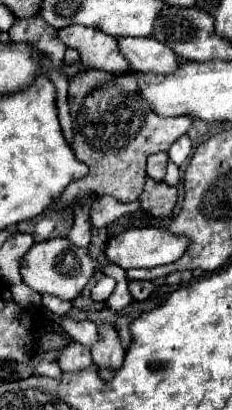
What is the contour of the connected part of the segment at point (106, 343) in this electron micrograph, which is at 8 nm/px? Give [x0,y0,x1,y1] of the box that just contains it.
[90,323,124,379]

